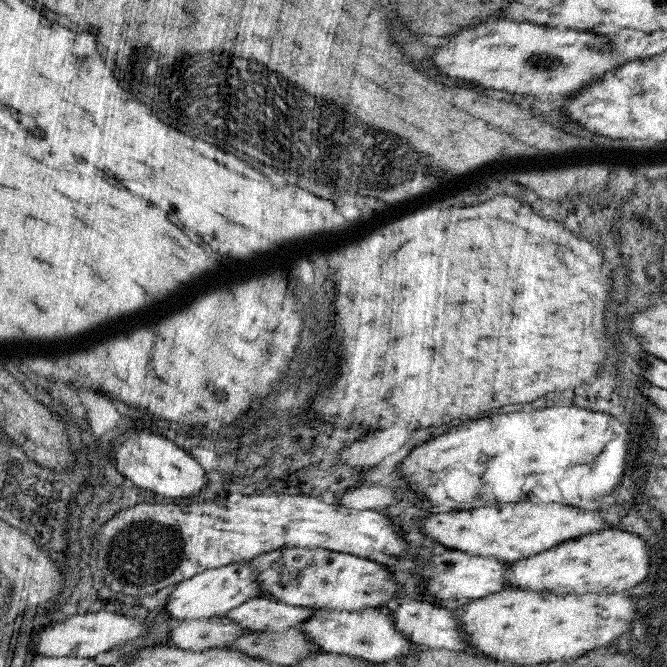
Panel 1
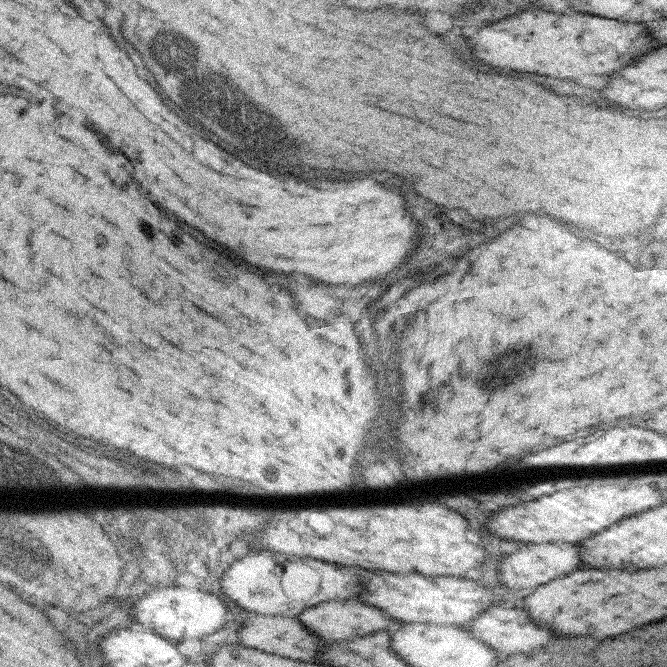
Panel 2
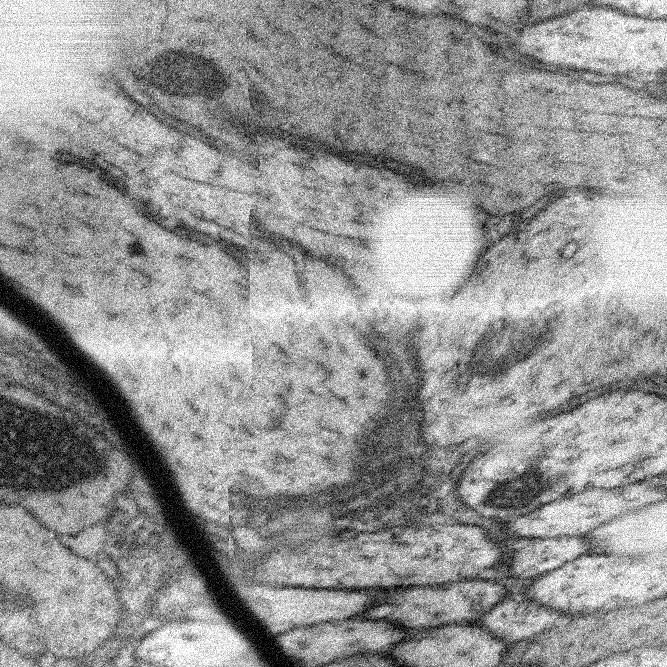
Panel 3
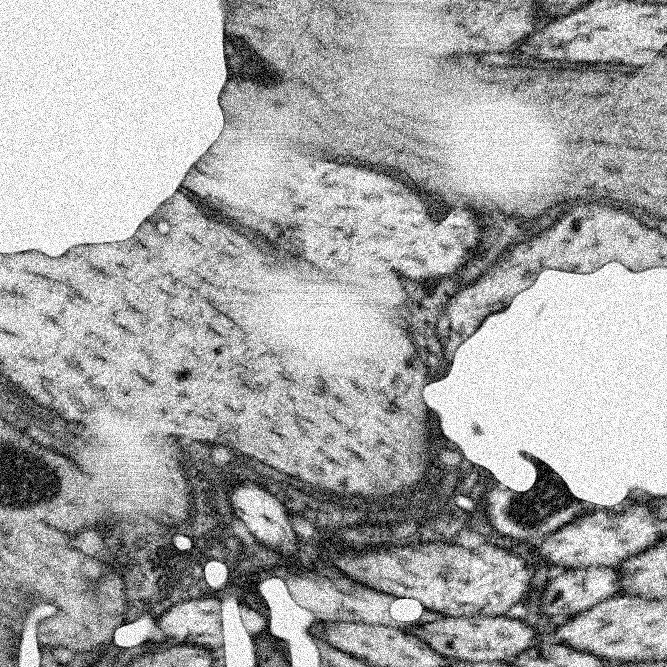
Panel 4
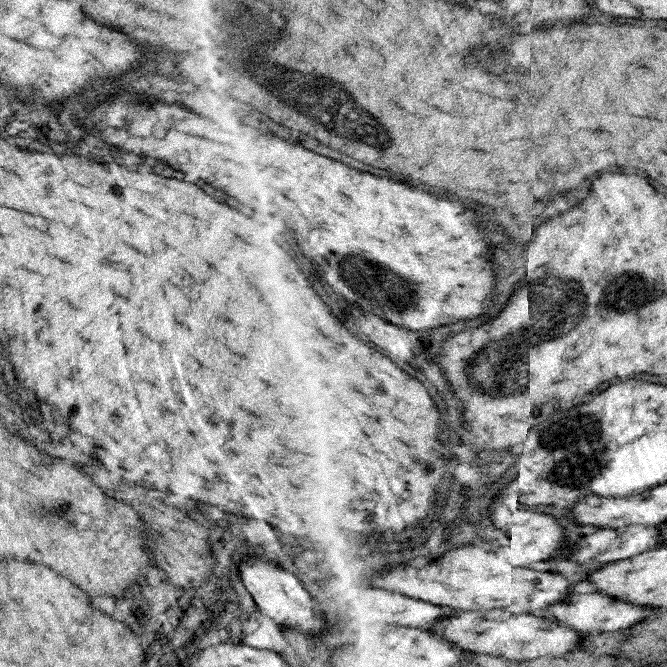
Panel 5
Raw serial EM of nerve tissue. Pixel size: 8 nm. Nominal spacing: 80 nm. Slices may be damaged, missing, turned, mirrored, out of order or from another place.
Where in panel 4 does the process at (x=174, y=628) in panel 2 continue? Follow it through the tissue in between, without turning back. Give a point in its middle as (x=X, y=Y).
(x=207, y=622)

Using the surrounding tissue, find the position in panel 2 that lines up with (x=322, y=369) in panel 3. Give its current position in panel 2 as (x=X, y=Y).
(x=340, y=388)

